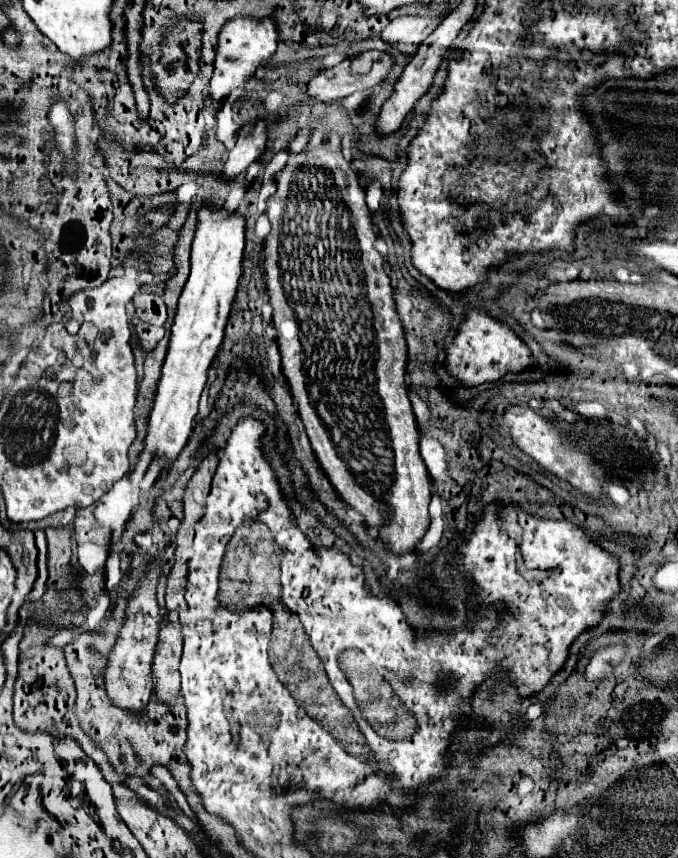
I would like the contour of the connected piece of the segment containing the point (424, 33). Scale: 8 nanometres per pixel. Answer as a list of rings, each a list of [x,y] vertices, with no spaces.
[[[419,15],[395,17],[381,31],[381,37],[389,43],[395,43],[403,53],[413,55],[417,47],[423,43],[423,39],[427,39],[441,21],[443,21],[443,15],[439,17],[419,17]]]

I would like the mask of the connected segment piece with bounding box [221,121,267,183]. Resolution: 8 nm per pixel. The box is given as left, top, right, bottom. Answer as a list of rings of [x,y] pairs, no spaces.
[[[263,121],[241,131],[235,147],[229,153],[229,159],[223,165],[221,181],[229,183],[237,175],[241,175],[261,155],[261,151],[265,149],[265,143],[267,143],[267,135],[265,135],[265,123]]]

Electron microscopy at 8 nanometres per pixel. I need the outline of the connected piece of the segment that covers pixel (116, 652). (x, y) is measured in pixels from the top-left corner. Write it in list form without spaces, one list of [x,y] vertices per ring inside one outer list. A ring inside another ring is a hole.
[[[155,565],[149,573],[147,579],[137,585],[137,589],[129,595],[129,609],[127,609],[127,623],[119,633],[119,641],[115,649],[109,655],[109,665],[105,671],[105,689],[107,695],[111,697],[113,705],[127,709],[129,713],[143,713],[147,709],[151,691],[153,691],[153,677],[151,677],[151,665],[153,657],[157,653],[159,645],[159,633],[163,625],[161,611],[155,601],[155,587],[159,579],[159,567]]]

